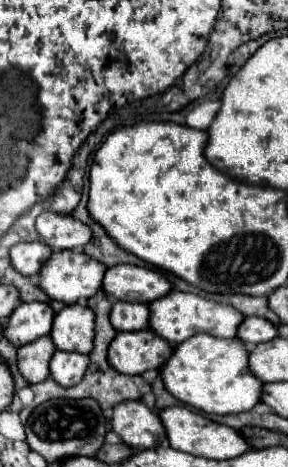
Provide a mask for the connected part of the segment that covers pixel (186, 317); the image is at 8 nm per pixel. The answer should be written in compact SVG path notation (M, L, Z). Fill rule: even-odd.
M170 291L166 297L152 301L150 311L152 311L150 327L160 337L170 341L170 345L178 345L196 333L208 333L214 337L236 337L238 325L244 321L244 315L232 305L210 301L210 299L198 297L194 293L184 293L184 291Z

